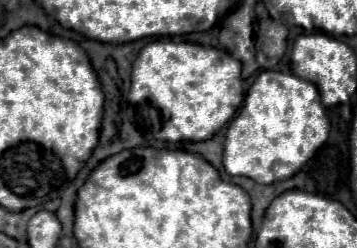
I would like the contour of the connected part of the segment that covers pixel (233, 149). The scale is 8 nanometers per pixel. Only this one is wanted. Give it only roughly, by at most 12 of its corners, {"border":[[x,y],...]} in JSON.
{"border":[[261,71],[223,165],[257,183],[297,173],[329,137],[313,83]]}

